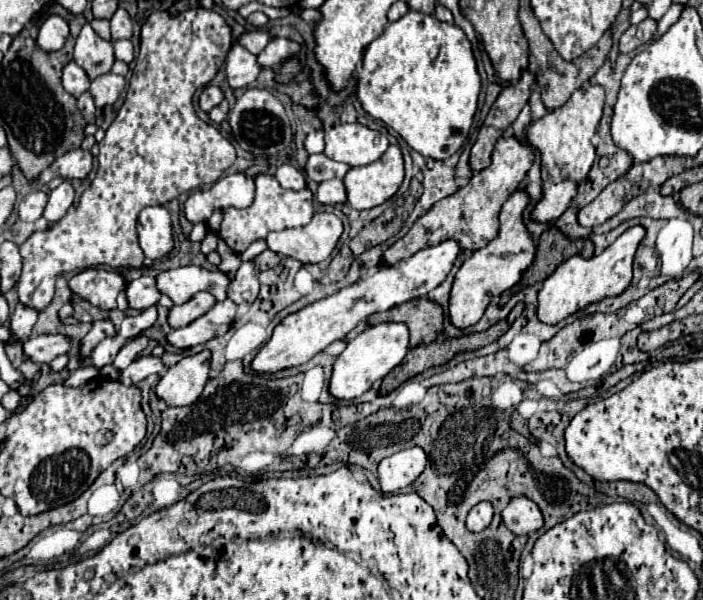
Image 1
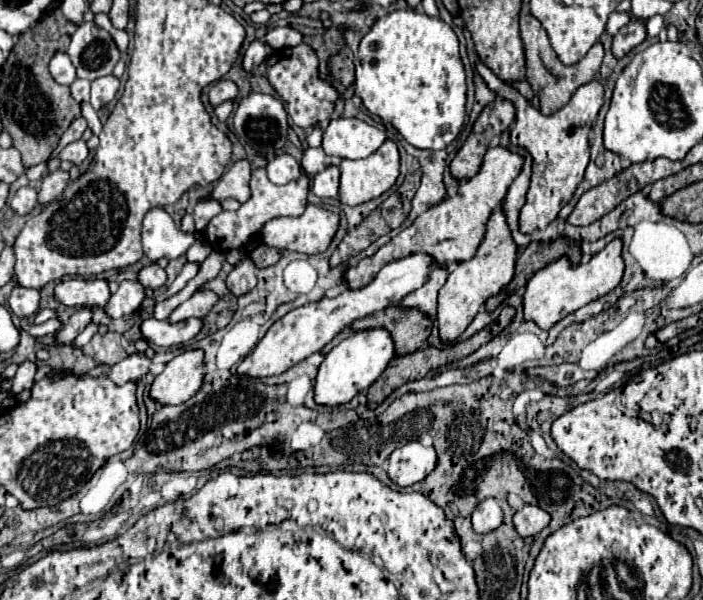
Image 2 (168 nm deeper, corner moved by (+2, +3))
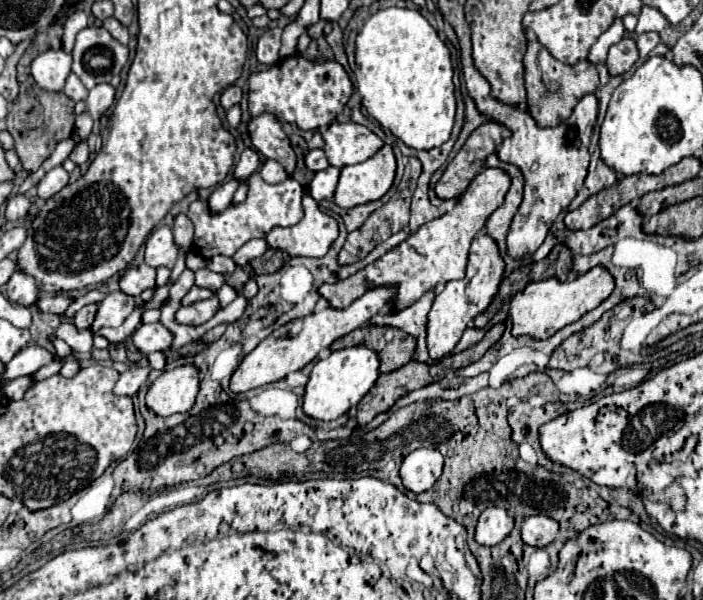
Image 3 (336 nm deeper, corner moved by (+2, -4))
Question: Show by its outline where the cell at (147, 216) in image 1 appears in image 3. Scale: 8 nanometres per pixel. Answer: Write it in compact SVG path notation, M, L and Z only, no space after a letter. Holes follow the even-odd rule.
M165 224L155 228L145 242L145 264L153 268L159 268L159 266L173 268L177 256L179 256L179 246L173 240L171 228Z

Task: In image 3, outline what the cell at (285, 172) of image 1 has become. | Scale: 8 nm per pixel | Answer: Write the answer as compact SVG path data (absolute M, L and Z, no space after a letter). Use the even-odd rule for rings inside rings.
M267 160L261 168L261 176L267 184L279 184L283 180L289 178L289 174L285 172L285 168L277 162L277 160Z

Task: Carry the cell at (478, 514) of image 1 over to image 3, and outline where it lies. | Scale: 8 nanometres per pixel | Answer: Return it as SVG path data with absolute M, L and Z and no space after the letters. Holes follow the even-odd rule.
M491 506L485 508L479 516L475 528L475 540L483 546L495 546L501 540L505 540L511 530L513 530L513 518L503 508Z

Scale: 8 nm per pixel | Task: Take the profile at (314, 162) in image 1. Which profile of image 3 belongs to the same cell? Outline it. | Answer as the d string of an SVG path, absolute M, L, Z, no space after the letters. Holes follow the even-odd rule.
M309 150L307 156L305 156L305 166L311 170L311 172L321 172L329 166L327 158L325 158L325 152L323 150Z

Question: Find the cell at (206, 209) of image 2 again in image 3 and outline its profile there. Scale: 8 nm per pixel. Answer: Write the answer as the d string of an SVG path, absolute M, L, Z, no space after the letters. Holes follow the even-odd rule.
M229 180L225 184L221 184L209 198L207 198L207 208L211 214L221 214L223 210L227 210L227 206L231 204L231 196L237 190L237 180Z

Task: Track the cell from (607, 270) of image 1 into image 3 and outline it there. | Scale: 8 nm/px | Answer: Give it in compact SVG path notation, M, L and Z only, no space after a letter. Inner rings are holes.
M595 266L589 272L577 276L575 280L561 282L559 278L547 278L527 284L527 288L511 298L509 316L513 320L513 336L527 334L537 340L553 336L563 326L579 320L591 308L597 308L615 288L615 278L605 266Z

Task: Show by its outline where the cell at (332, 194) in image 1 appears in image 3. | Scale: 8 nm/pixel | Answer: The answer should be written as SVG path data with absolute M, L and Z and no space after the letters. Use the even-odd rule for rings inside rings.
M329 166L323 172L317 172L309 184L309 194L321 202L321 200L331 200L337 188L337 180L339 180L339 168Z

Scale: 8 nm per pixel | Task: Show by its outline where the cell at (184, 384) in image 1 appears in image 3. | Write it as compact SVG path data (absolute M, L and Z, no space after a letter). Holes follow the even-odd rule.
M183 364L165 370L147 392L147 408L159 416L189 412L199 392L199 370L195 364Z

